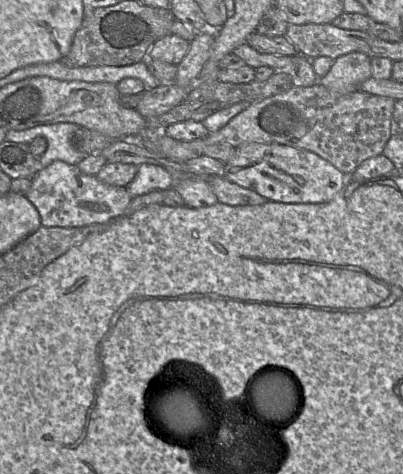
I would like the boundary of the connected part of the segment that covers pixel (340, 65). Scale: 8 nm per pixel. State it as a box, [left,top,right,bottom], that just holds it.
[318,52,372,93]

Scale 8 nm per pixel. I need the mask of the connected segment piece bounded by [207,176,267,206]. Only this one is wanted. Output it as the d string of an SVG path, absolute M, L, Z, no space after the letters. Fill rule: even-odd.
M212 176L207 179L210 187L218 198L218 202L230 206L260 206L267 199L257 192L241 187L224 176Z

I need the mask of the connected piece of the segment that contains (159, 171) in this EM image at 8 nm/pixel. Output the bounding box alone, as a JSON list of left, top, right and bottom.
[127,164,175,197]

